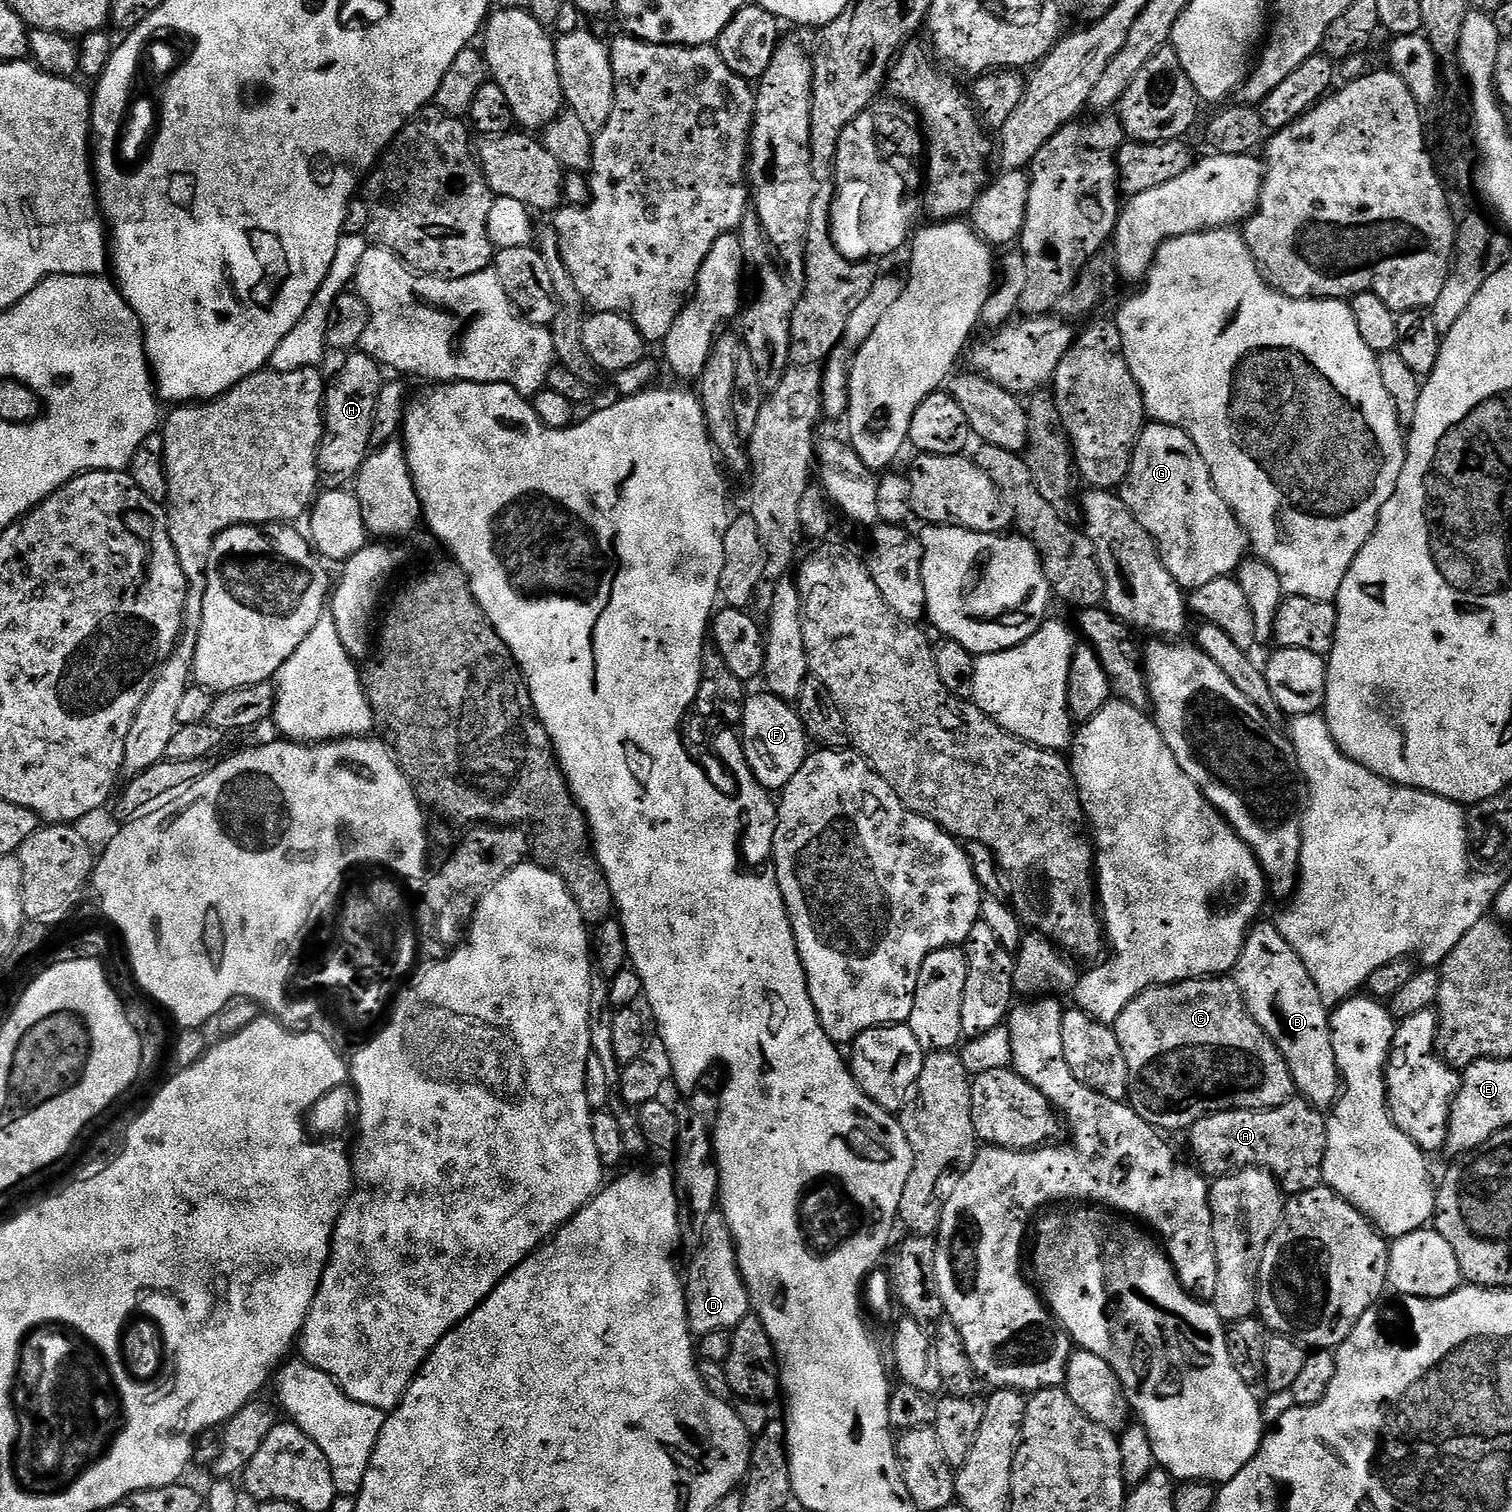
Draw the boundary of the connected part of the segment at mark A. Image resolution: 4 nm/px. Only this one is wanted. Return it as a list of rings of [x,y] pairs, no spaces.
[[[1303,1098],[1260,1112],[1247,1112],[1245,1108],[1209,1111],[1190,1129],[1190,1136],[1195,1163],[1209,1177],[1219,1178],[1246,1167],[1267,1168],[1289,1197],[1321,1187],[1328,1125],[1325,1117]]]

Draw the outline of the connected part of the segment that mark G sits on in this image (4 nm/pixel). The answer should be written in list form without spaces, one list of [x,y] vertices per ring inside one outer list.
[[[1149,423],[1136,440],[1130,470],[1118,494],[1134,514],[1134,518],[1152,536],[1162,562],[1185,590],[1195,590],[1214,582],[1214,578],[1232,576],[1249,555],[1248,535],[1236,521],[1230,506],[1218,494],[1210,470],[1198,452],[1198,446],[1181,428],[1169,424]]]

